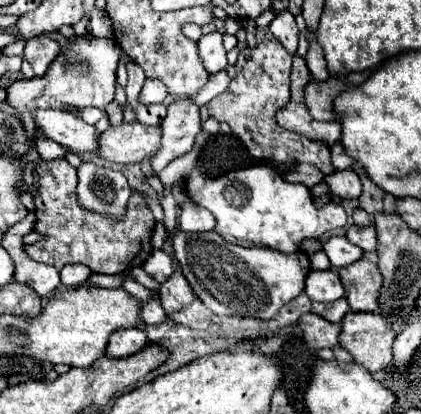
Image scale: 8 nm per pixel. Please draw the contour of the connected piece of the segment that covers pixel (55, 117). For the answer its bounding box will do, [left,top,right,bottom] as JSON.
[32,110,98,152]

